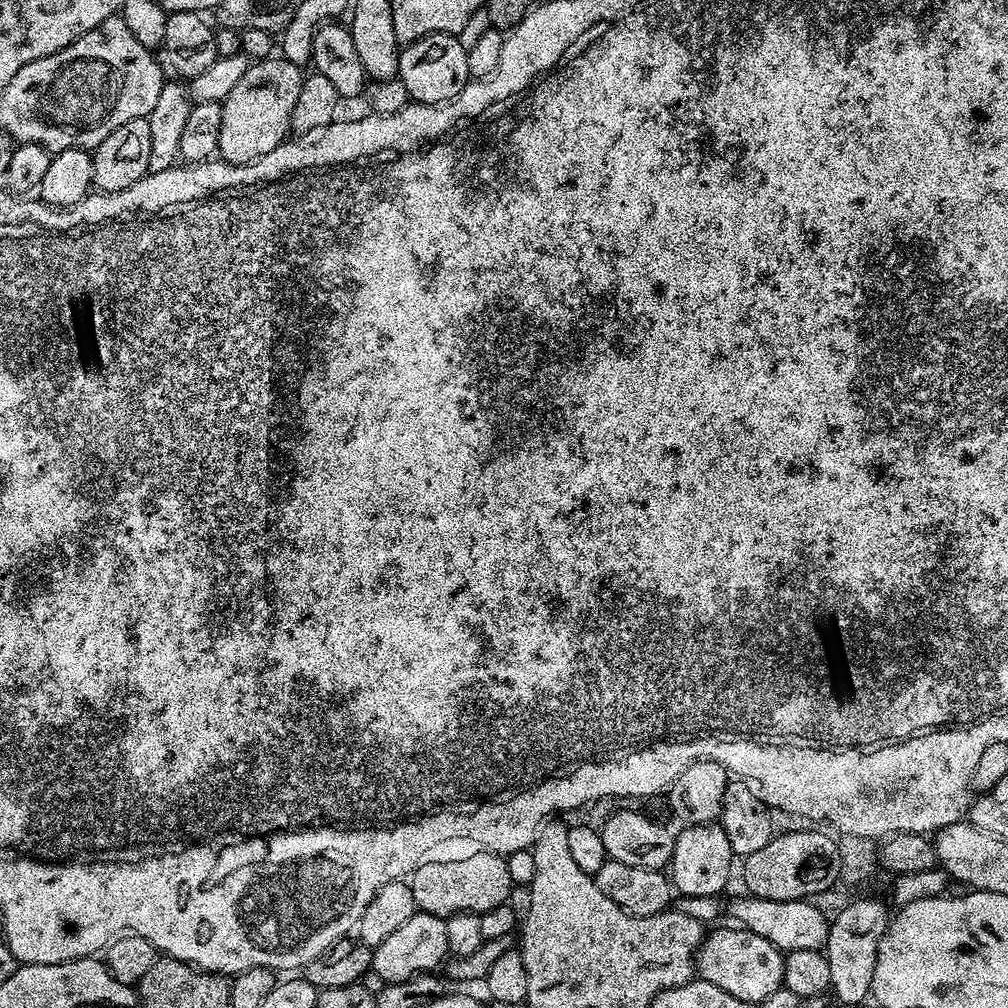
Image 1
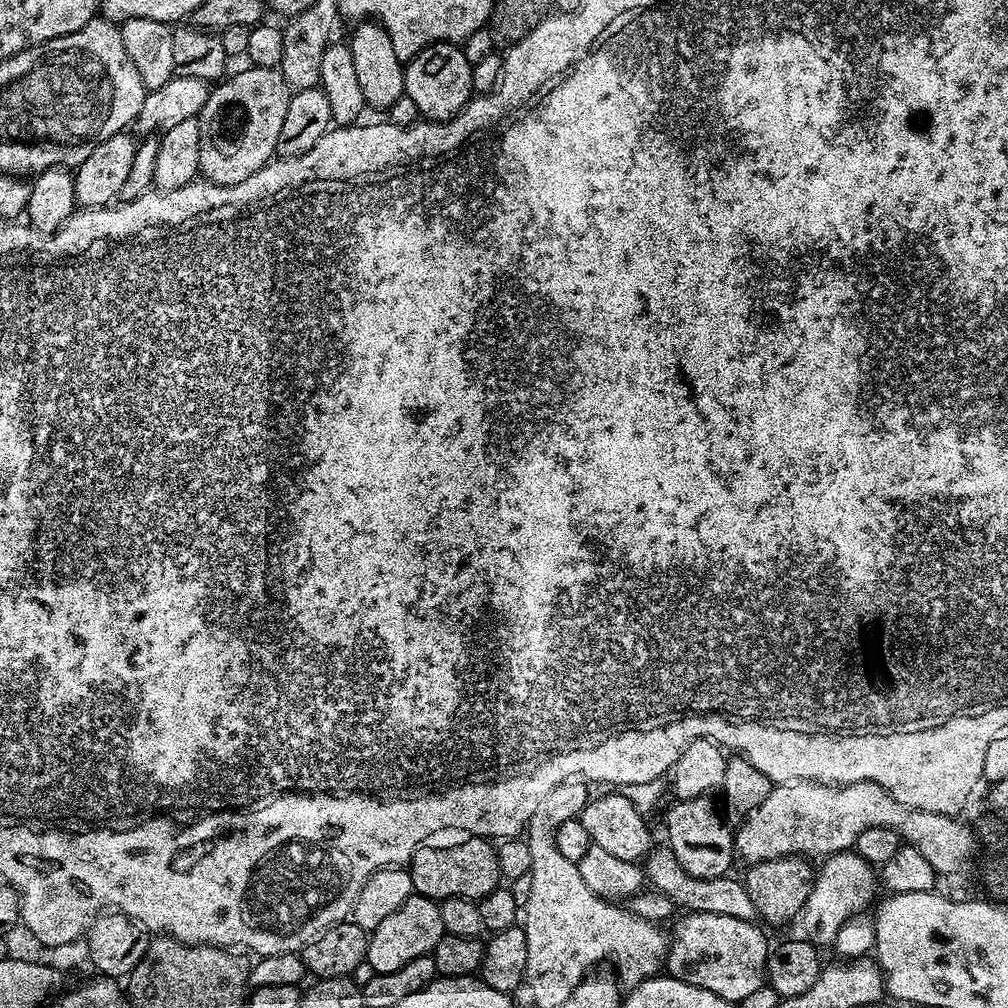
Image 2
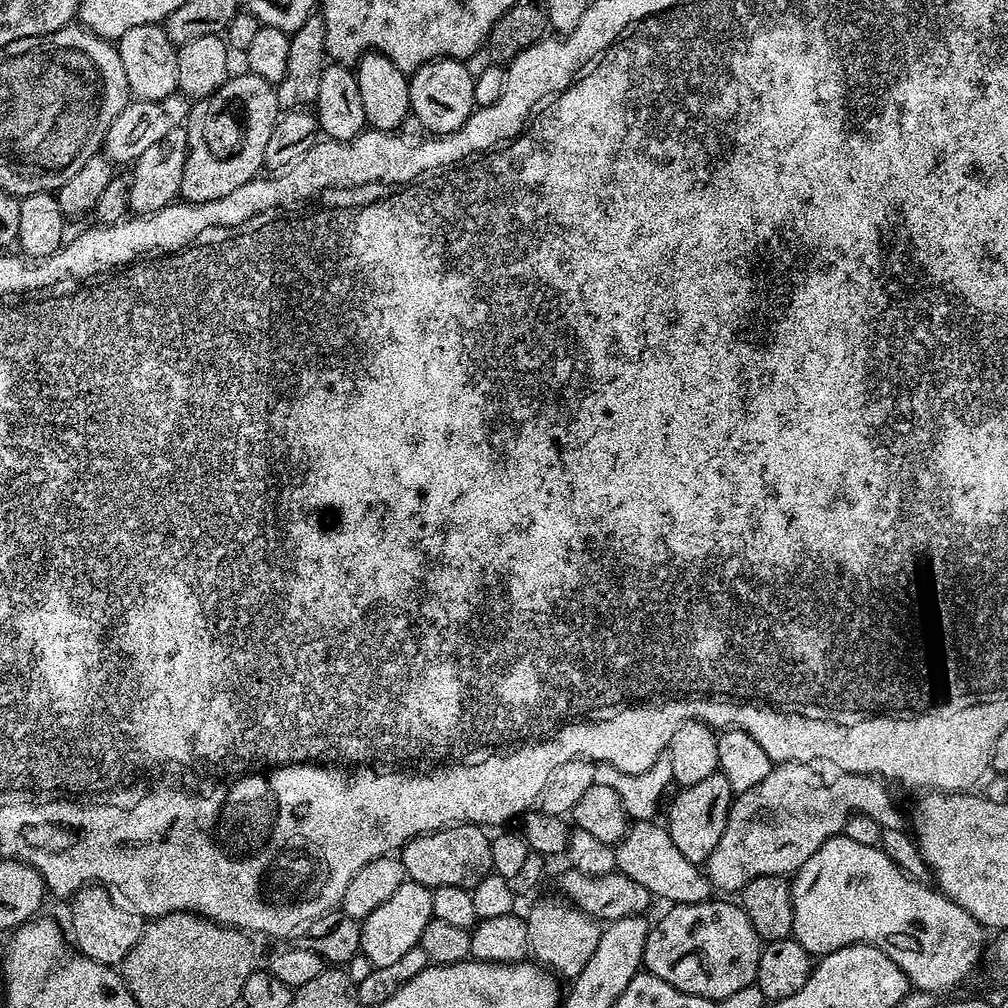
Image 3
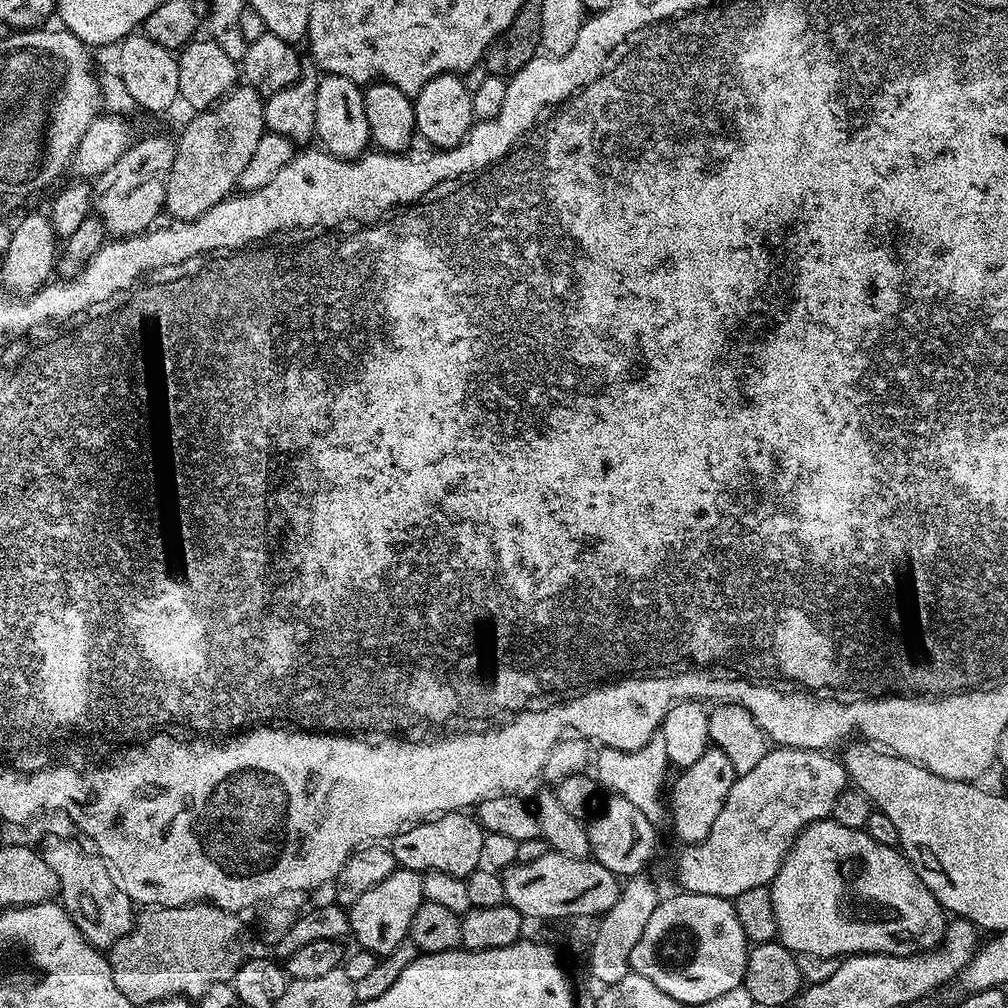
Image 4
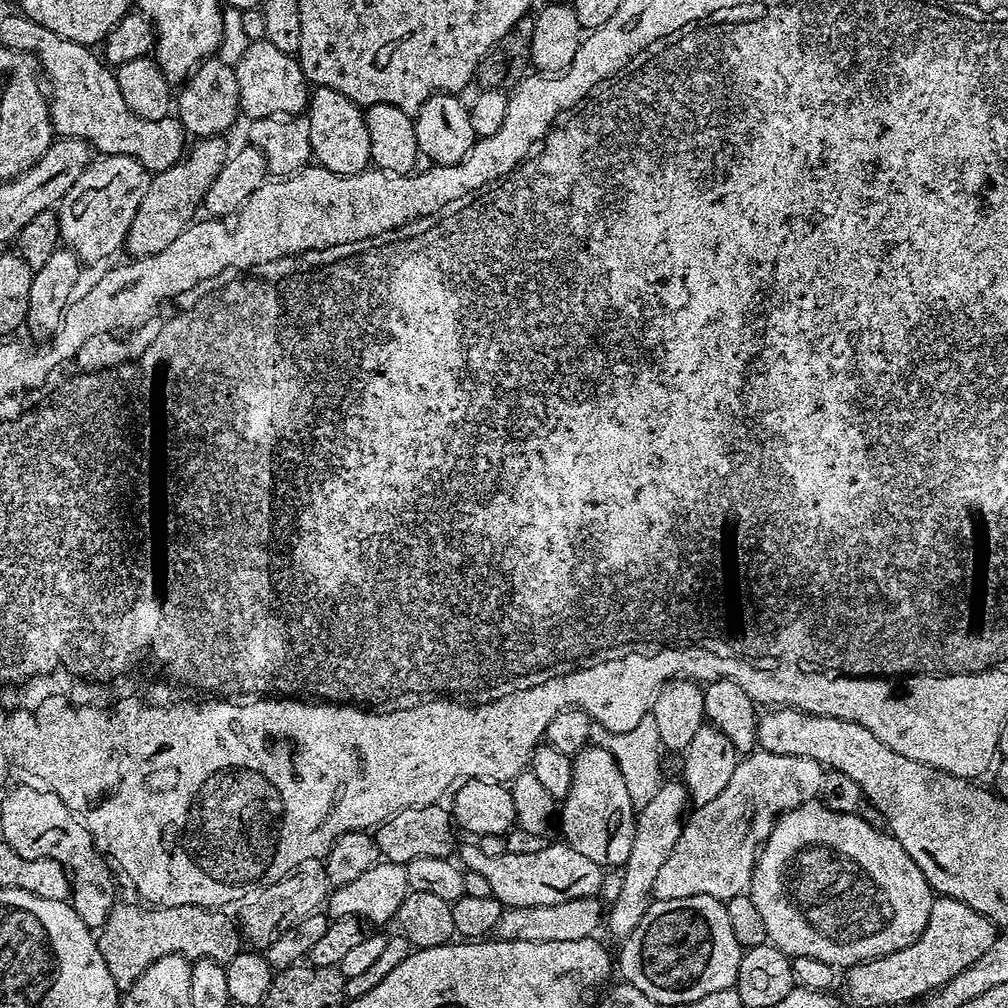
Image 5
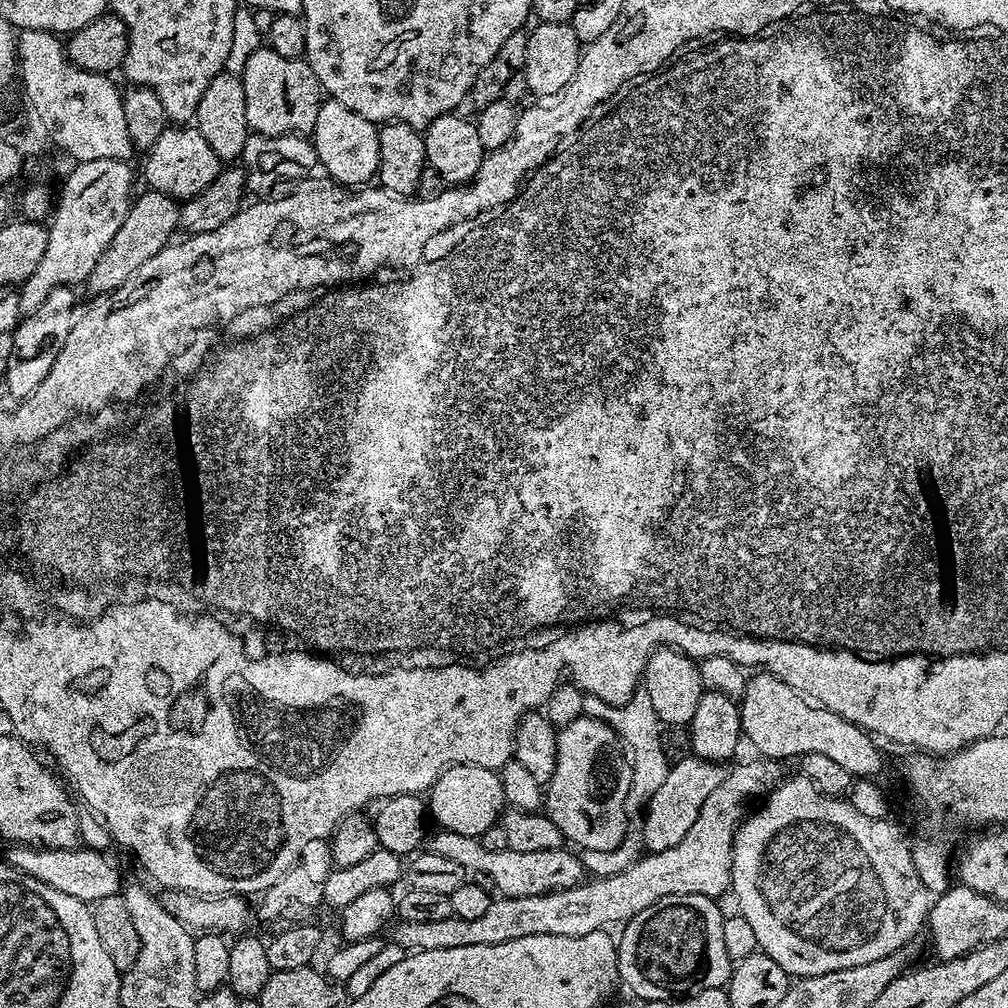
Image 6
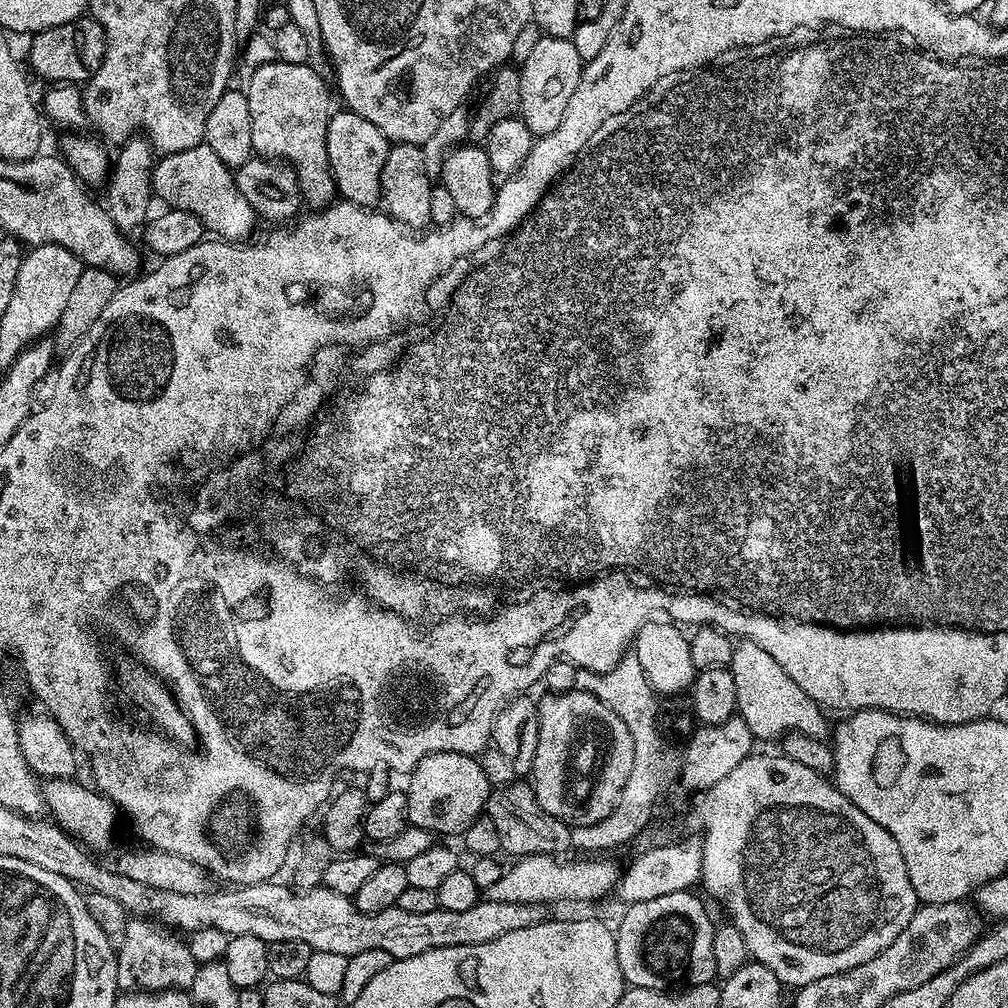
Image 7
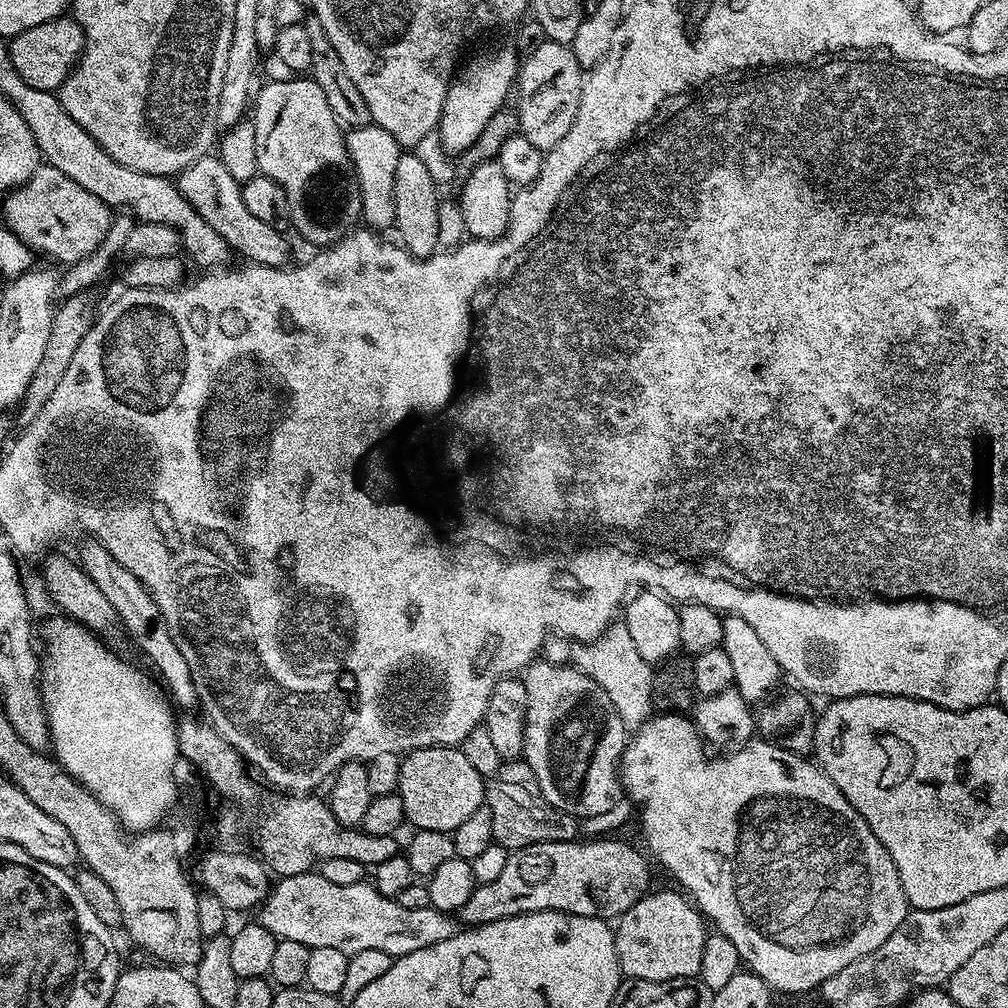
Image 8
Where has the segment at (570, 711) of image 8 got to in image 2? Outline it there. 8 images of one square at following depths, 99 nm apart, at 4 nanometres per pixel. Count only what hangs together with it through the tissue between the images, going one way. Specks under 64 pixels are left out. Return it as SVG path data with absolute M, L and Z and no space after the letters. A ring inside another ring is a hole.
M667 846L653 847L643 861L642 867L647 883L655 891L666 894L666 898L670 898L673 905L676 905L679 909L682 907L683 910L688 912L726 914L726 918L753 919L754 913L750 902L750 894L746 894L743 883L739 879L732 880L731 875L719 876L713 880L694 878L690 874L686 874L686 870L682 870L678 858L674 858L671 848Z

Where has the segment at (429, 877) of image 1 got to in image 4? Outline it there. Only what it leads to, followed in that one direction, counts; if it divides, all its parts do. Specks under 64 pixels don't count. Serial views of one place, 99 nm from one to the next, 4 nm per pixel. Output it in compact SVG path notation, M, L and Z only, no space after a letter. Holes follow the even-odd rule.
M467 811L446 812L421 820L393 836L390 847L399 867L418 873L441 872L467 878L475 868L480 867L482 842L486 835L479 819Z

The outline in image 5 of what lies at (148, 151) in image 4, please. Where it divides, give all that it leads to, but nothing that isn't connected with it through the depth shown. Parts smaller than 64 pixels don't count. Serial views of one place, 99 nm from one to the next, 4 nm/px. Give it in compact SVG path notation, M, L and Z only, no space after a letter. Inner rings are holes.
M105 156L93 159L87 170L60 199L60 239L81 261L96 264L125 247L130 224L148 189L150 172L133 156Z

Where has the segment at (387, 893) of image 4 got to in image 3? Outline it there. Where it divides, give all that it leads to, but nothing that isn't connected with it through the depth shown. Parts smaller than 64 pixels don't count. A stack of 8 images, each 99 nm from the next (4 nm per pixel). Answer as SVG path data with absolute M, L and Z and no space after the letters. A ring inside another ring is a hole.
M405 879L404 884L398 886L398 890L394 890L394 894L390 894L390 898L386 898L386 902L382 902L382 906L377 906L365 920L360 921L360 952L370 960L374 968L387 966L418 947L422 938L422 930L426 930L426 926L431 920L432 889L413 880Z

